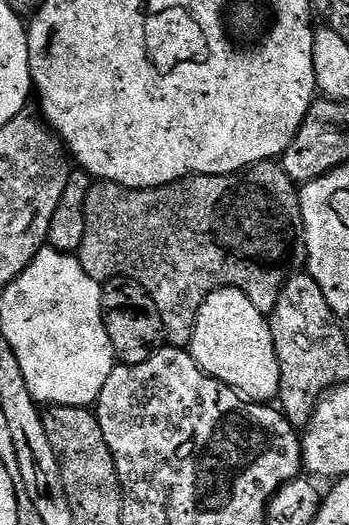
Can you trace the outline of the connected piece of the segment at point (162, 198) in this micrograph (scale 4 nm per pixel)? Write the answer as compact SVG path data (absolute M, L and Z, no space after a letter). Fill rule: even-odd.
M270 160L260 162L254 166L249 166L245 170L240 170L238 174L192 174L189 178L184 178L178 182L172 182L159 188L129 188L123 184L97 180L89 187L87 204L85 205L85 219L87 220L87 232L83 236L83 244L79 251L81 267L102 284L110 278L126 277L134 282L141 283L153 299L157 301L157 306L161 310L161 315L165 321L165 333L168 341L172 345L182 348L188 347L191 331L199 308L207 300L207 296L216 290L232 288L234 290L244 290L245 295L259 308L261 313L272 315L273 309L277 306L277 301L281 295L281 290L285 287L287 270L281 266L293 266L297 261L302 261L306 253L305 248L305 221L301 218L301 196L298 183L287 176L284 165L280 161Z

